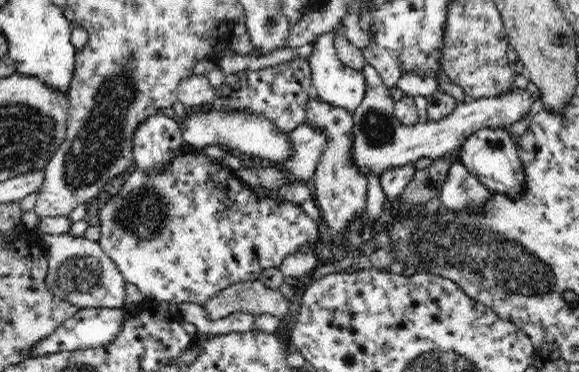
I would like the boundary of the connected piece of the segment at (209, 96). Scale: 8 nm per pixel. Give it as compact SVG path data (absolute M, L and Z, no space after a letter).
M192 75L180 81L178 100L190 110L203 110L209 108L214 100L215 89L210 85L207 76Z

